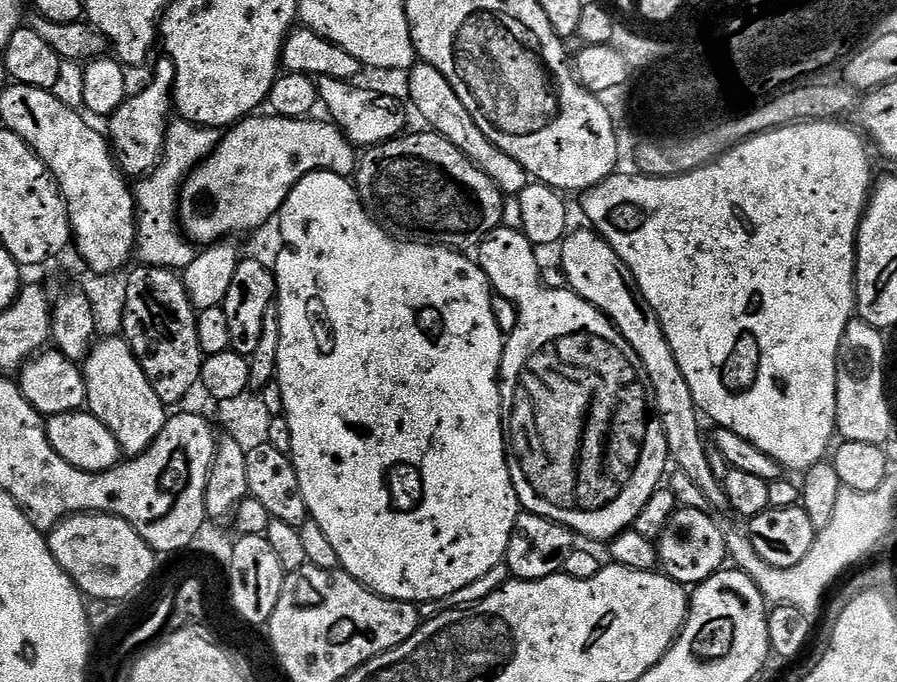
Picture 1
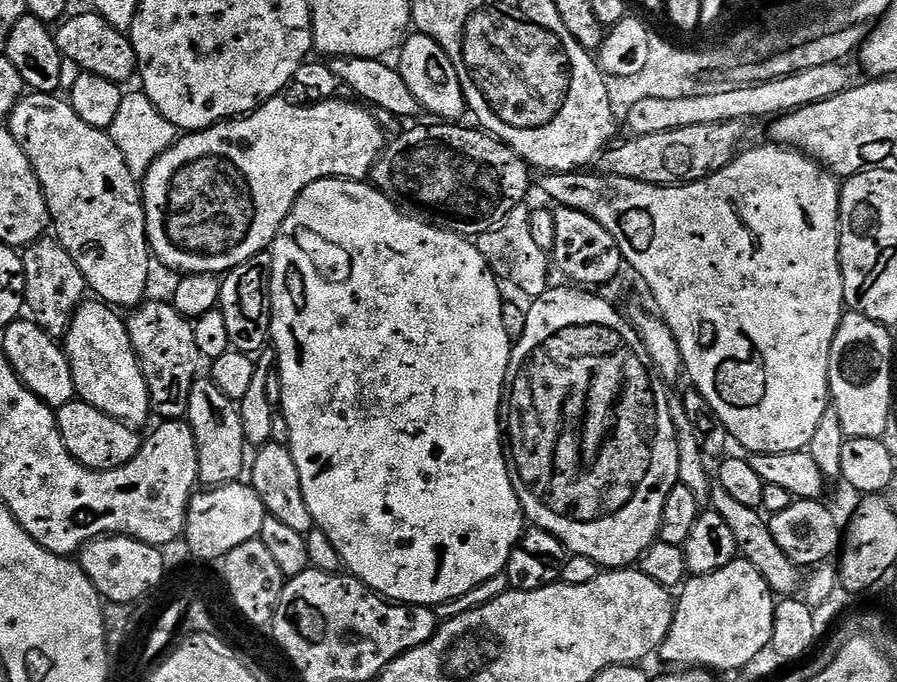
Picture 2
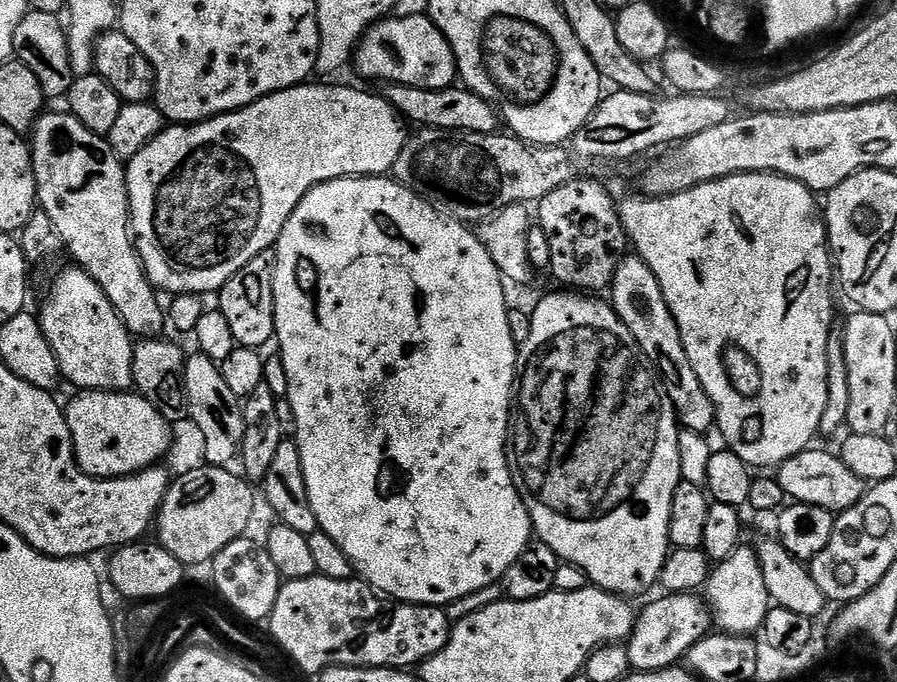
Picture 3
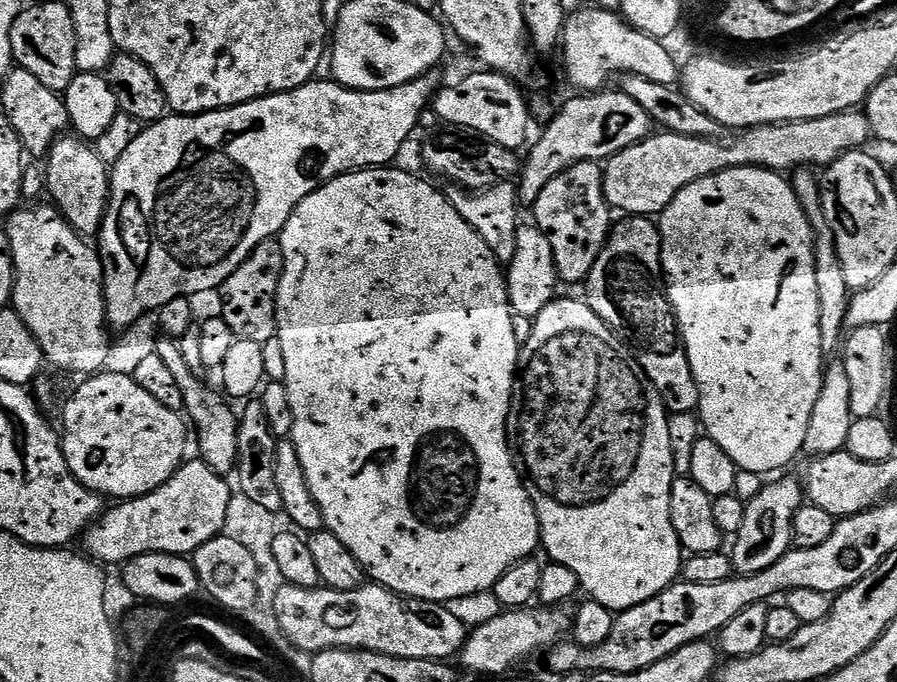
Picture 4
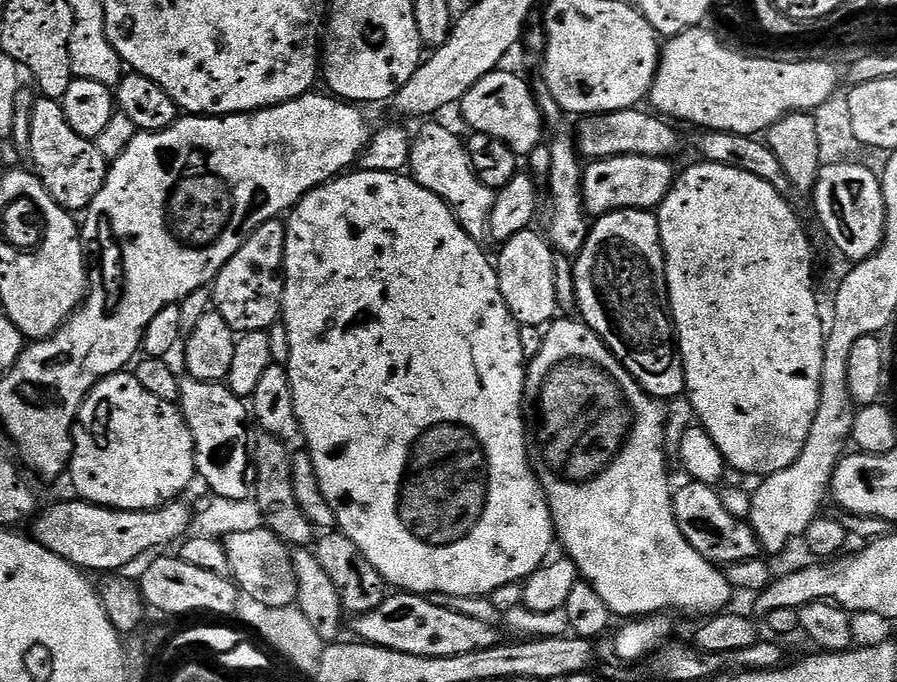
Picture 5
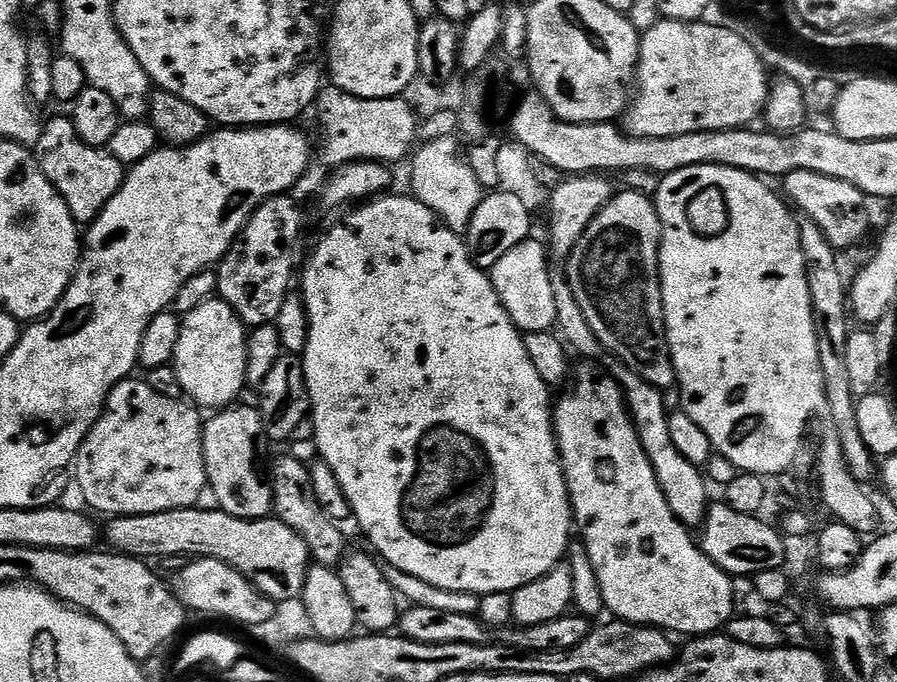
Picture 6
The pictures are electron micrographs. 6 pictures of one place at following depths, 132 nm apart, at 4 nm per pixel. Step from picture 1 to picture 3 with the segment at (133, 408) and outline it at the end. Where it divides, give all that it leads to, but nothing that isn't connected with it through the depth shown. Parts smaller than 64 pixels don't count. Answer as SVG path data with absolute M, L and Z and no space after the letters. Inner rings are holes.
M71 266L72 268L64 268L56 276L56 281L52 284L52 289L48 292L48 301L41 306L38 311L38 319L42 330L46 334L46 342L50 342L50 350L54 350L54 358L58 358L58 366L60 367L60 375L65 381L76 387L76 390L111 390L114 392L123 392L133 387L132 382L132 349L134 347L133 337L130 335L127 326L122 322L122 318L114 310L114 306L110 302L110 298L106 298L106 294L102 290L102 286L98 282L94 282L94 278L90 274L86 274L83 268L79 266Z

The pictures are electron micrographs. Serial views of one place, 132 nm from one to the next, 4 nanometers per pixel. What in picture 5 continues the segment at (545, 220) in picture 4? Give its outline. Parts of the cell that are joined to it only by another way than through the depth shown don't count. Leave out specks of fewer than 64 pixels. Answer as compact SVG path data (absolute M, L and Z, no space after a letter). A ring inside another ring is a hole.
M542 78L537 79L533 83L533 92L536 105L543 115L545 131L550 139L548 145L551 150L551 168L547 187L550 190L551 212L548 238L559 253L574 256L580 252L585 244L590 227L588 215L584 210L584 202L580 194L584 166L576 146L575 129L573 125L570 126L571 119L569 115L558 106L558 102L555 102L550 94L549 87L546 86Z

